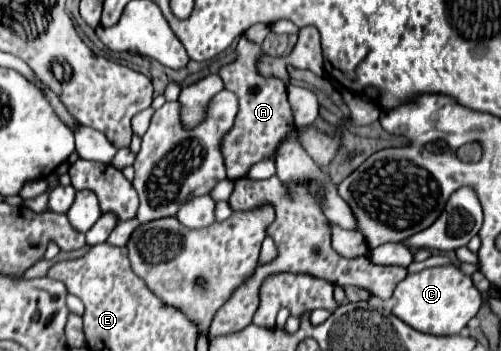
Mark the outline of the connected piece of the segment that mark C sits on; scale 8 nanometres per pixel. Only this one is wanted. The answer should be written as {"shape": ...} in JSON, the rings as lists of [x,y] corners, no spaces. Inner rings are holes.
{"shape":[[[437,266],[425,268],[417,274],[409,274],[397,288],[395,288],[395,306],[393,314],[399,316],[405,324],[415,330],[427,334],[459,334],[467,322],[479,312],[483,298],[481,292],[475,288],[469,276],[465,276],[455,266]]]}

